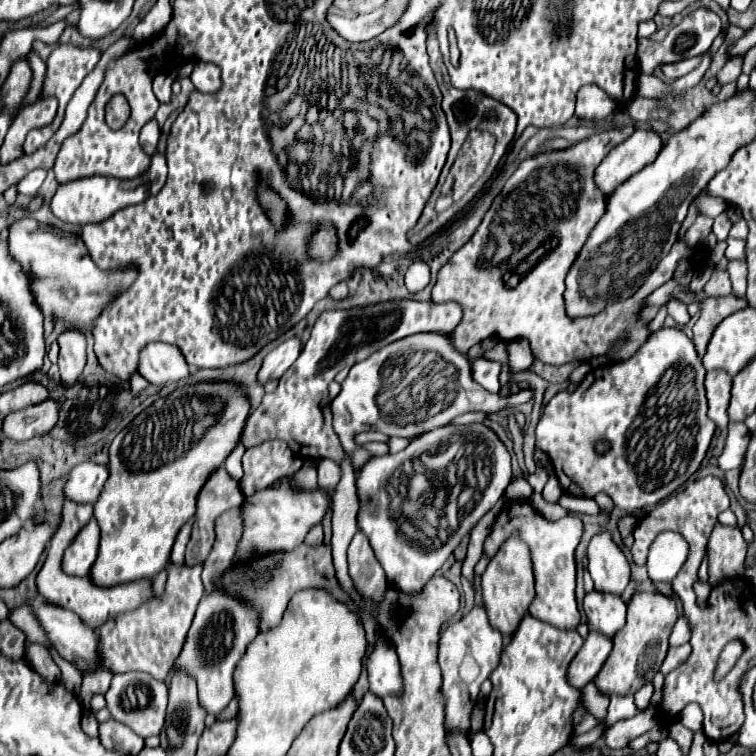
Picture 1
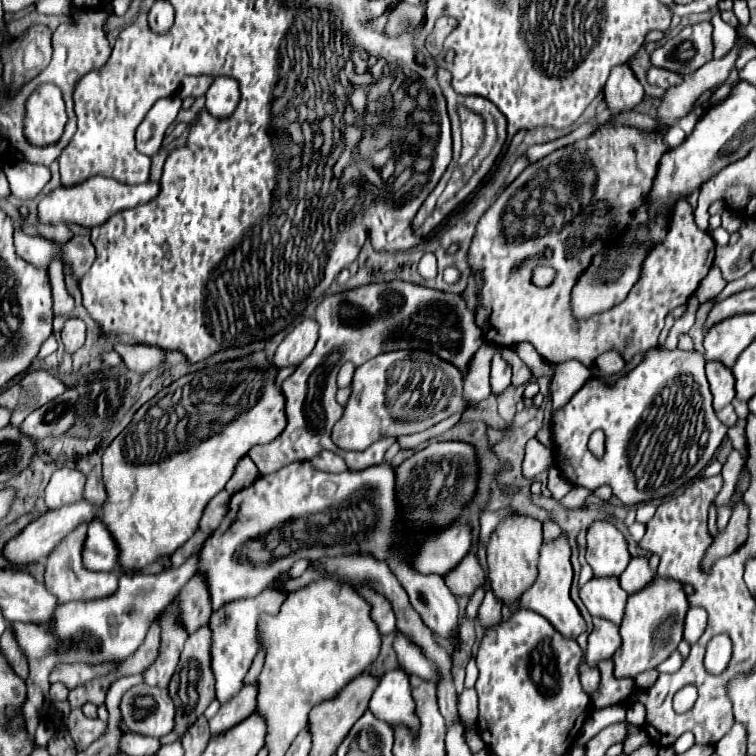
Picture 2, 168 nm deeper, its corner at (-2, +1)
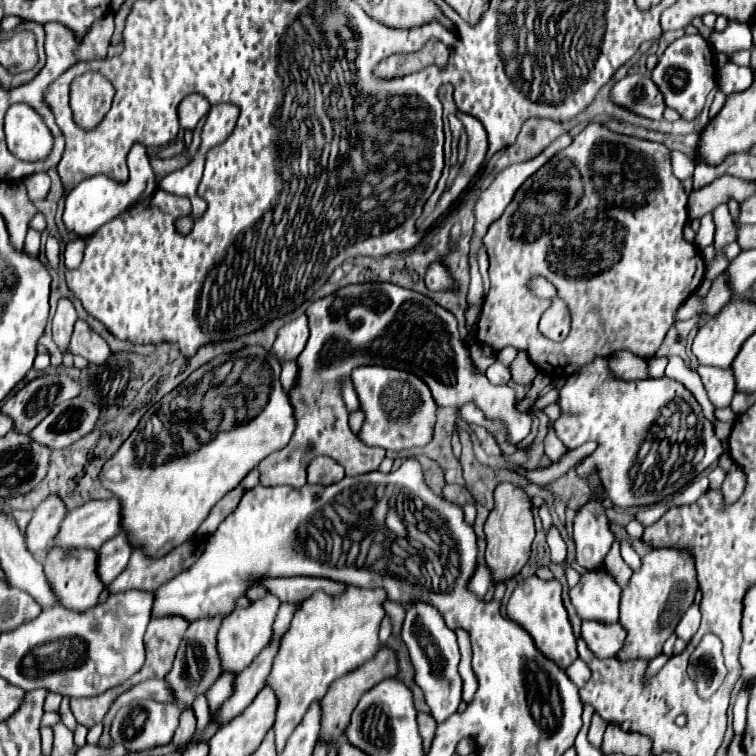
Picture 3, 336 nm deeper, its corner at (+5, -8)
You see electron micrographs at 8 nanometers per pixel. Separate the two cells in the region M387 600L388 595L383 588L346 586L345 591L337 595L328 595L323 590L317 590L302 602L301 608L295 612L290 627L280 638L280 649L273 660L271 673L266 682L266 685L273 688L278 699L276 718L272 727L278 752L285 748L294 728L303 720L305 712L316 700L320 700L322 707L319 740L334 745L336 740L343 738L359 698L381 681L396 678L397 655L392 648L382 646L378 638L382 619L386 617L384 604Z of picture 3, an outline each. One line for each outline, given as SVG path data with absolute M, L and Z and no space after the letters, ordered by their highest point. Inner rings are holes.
M346 586L345 591L337 595L328 595L323 590L317 590L302 602L301 608L295 612L290 627L280 638L280 649L273 660L271 673L266 682L266 685L273 688L278 699L276 718L272 727L278 752L285 748L287 740L297 724L303 720L309 706L316 700L323 699L329 686L336 679L357 669L380 650L378 632L382 619L386 617L384 604L387 600L388 595L383 588L366 589Z
M380 646L374 657L368 659L357 669L343 675L336 679L334 683L329 686L327 694L320 699L322 707L321 716L321 730L319 740L326 741L327 744L334 745L336 740L343 738L343 733L351 718L352 711L355 709L359 698L367 693L369 689L375 687L376 684L381 683L385 679L396 678L398 666L397 655L395 651L387 646Z

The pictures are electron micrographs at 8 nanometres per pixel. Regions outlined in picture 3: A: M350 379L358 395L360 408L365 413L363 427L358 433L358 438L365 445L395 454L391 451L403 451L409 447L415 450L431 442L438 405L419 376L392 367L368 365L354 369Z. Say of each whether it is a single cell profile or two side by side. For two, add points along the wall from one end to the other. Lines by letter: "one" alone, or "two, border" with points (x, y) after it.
A: one

